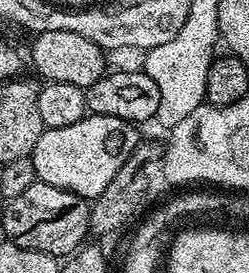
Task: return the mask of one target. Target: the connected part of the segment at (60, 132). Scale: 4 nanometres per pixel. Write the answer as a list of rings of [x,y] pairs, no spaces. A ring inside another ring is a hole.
[[[87,114],[82,121],[62,129],[45,129],[31,153],[31,161],[39,182],[49,183],[79,195],[81,199],[95,201],[114,181],[130,156],[141,146],[137,124],[118,117]]]

